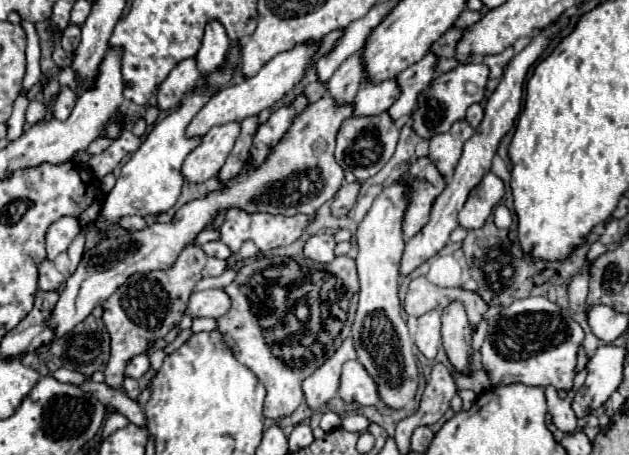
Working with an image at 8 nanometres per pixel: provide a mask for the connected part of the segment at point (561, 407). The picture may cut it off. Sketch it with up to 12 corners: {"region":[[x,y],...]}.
{"region":[[585,368],[573,388],[559,398],[553,386],[545,386],[545,398],[553,424],[571,434],[577,430],[572,402],[587,376]]}

